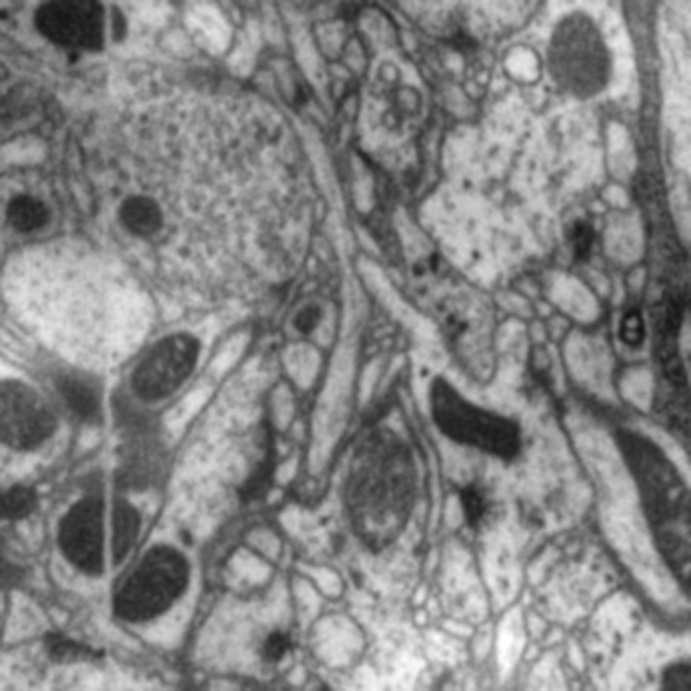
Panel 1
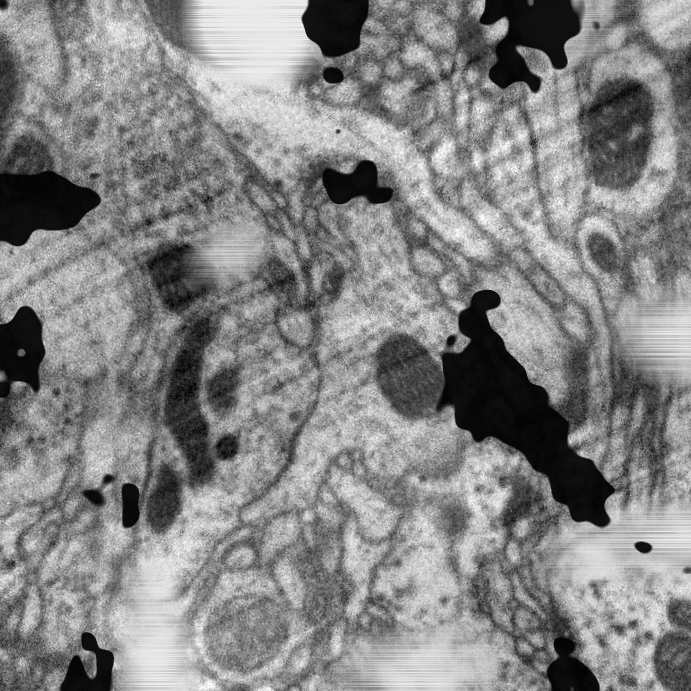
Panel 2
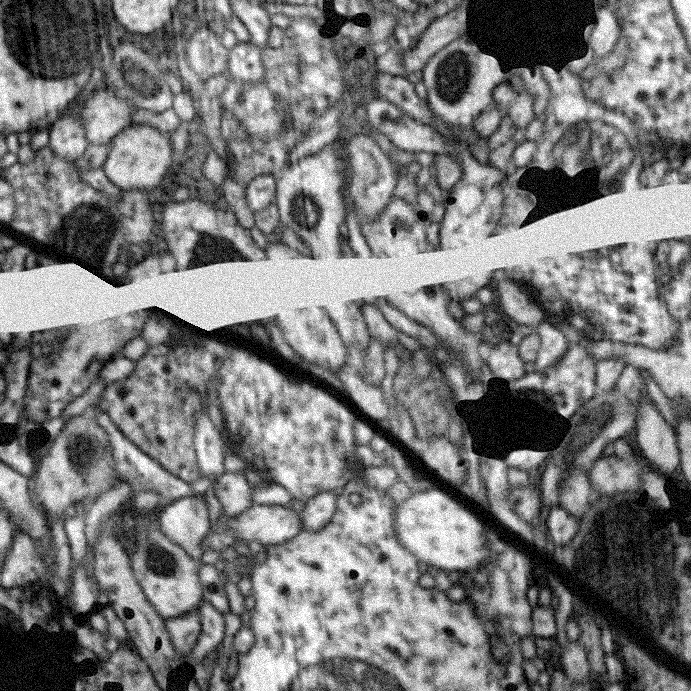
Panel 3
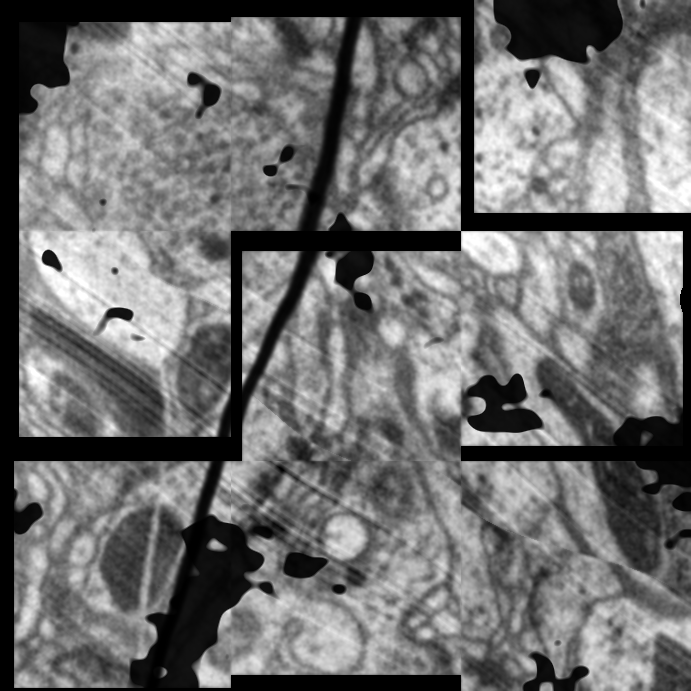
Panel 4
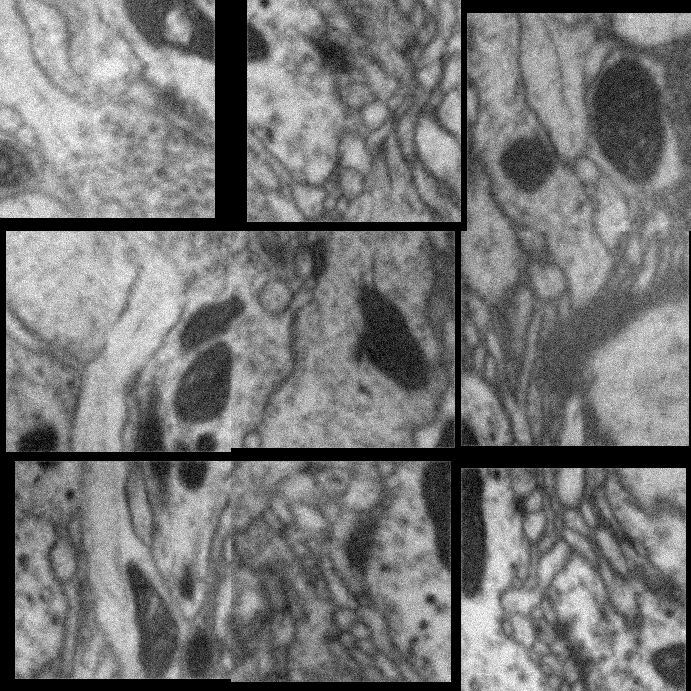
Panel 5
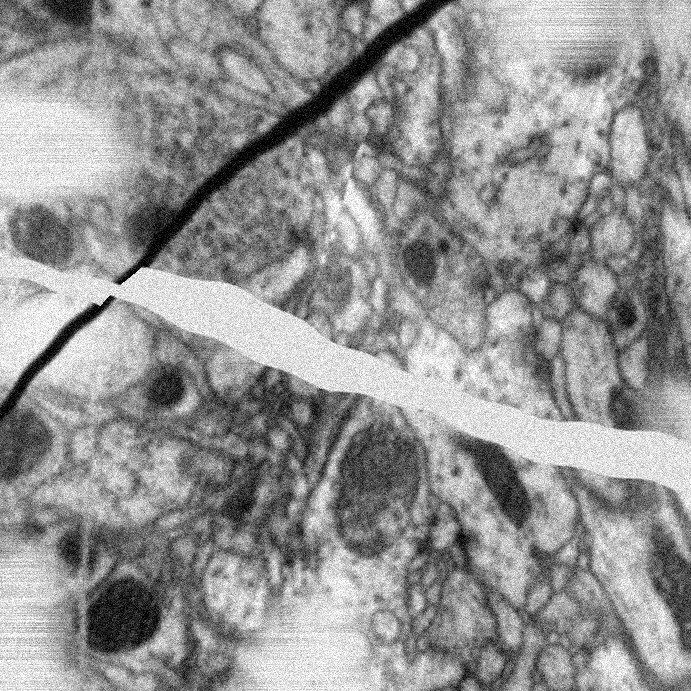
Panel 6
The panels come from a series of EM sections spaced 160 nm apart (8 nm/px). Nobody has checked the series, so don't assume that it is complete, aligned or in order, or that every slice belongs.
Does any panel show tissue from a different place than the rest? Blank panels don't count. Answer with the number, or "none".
3

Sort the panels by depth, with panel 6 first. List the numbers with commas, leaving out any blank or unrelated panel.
6, 1, 4, 2, 5

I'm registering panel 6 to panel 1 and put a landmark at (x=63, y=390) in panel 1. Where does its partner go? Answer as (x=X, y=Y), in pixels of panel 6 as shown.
(x=49, y=411)

